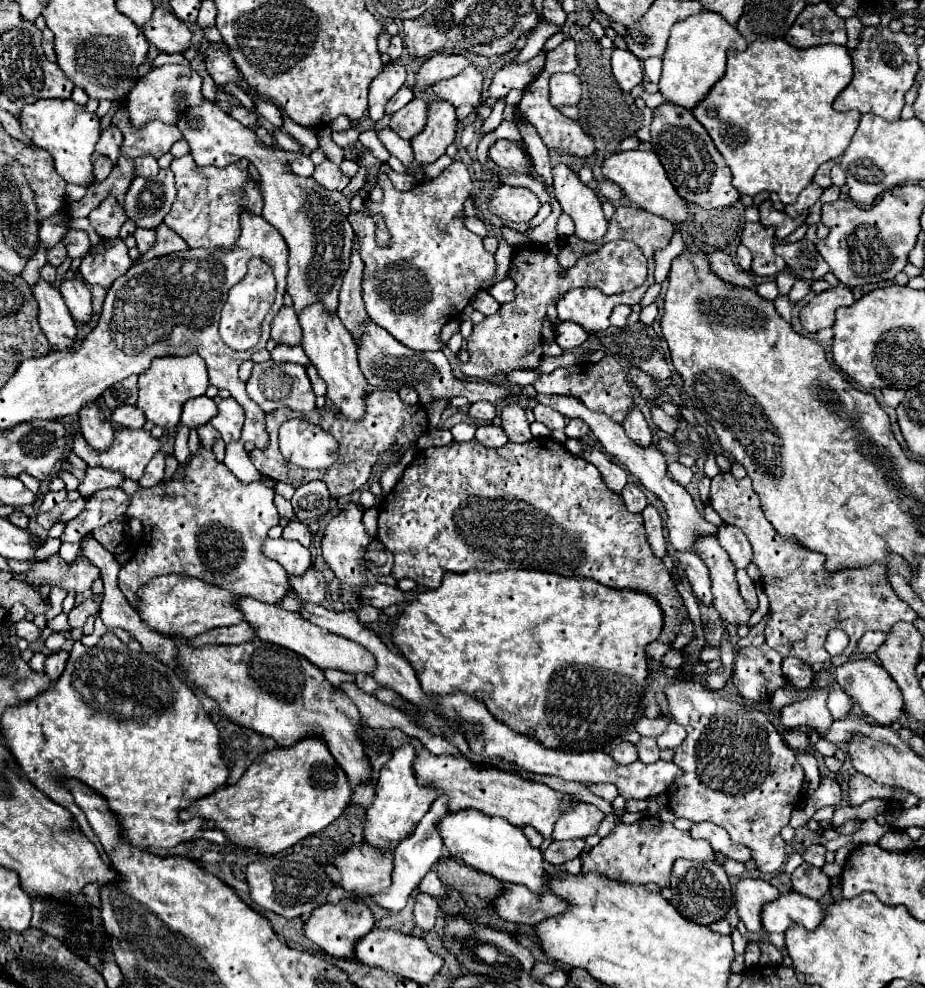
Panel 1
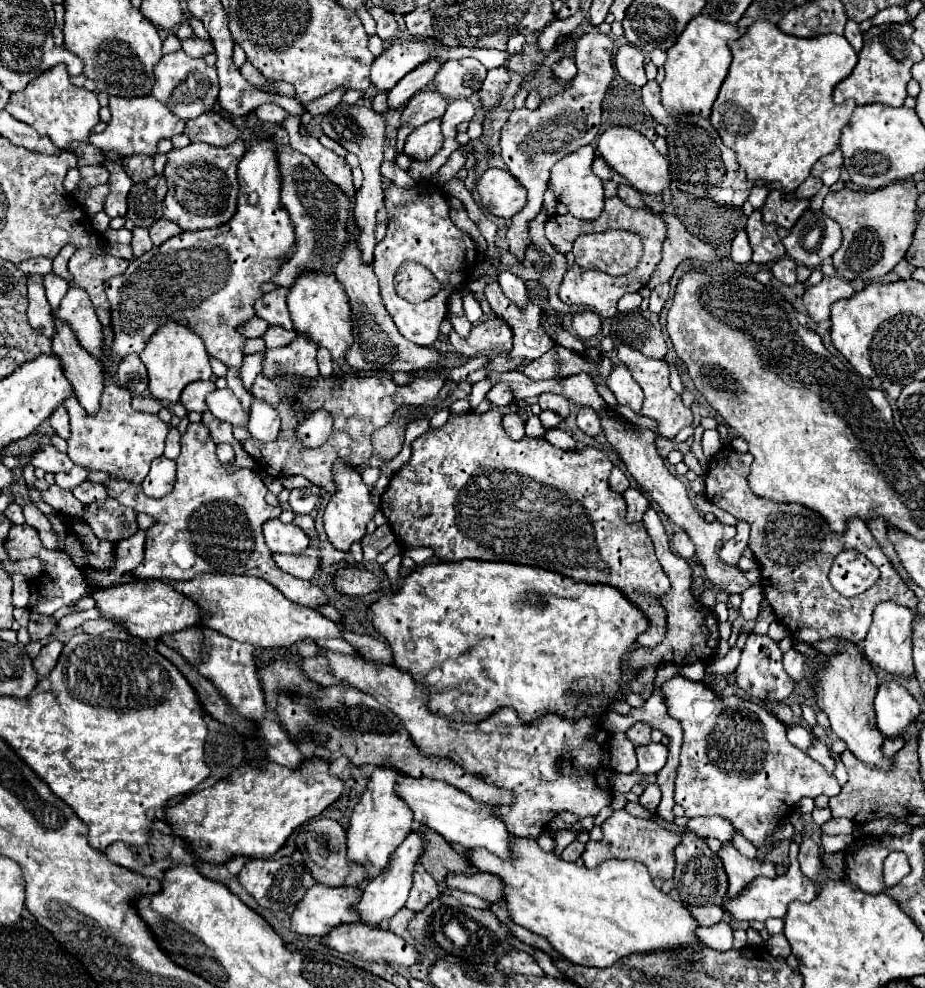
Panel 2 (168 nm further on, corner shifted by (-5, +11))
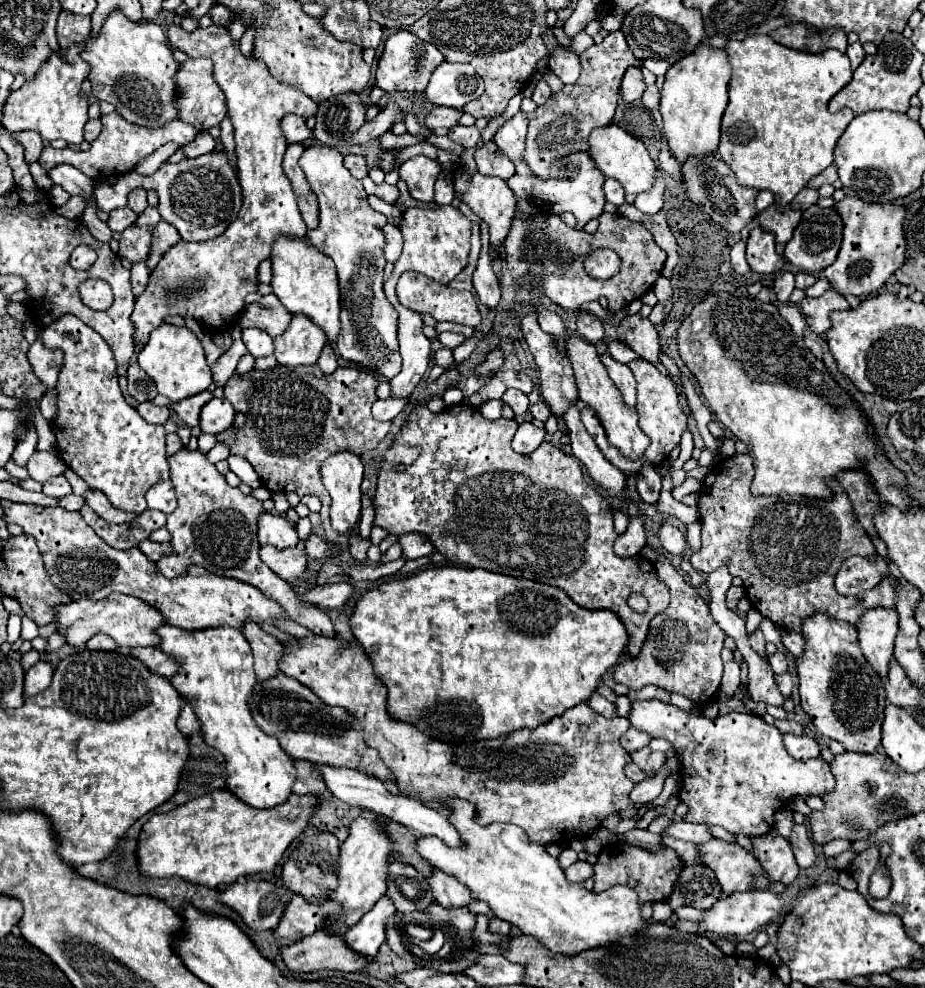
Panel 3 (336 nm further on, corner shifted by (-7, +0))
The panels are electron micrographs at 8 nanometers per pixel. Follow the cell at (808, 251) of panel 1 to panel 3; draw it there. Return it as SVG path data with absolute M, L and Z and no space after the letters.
M811 205L809 209L803 211L801 223L797 225L793 239L785 245L785 257L801 271L805 273L815 273L815 271L823 271L825 267L829 267L841 247L843 241L843 221L839 217L839 213L829 207L829 209L821 209L819 205Z

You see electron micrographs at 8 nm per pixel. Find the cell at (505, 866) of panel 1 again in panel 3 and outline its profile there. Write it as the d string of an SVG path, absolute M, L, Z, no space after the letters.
M313 765L315 771L321 775L323 783L327 785L327 789L341 801L353 805L353 807L361 807L361 809L369 809L377 815L383 815L387 819L393 819L409 829L413 829L417 835L435 835L439 837L443 843L447 843L449 847L461 847L461 839L457 829L449 823L447 817L443 817L439 811L423 805L417 799L409 799L405 795L393 795L385 789L385 783L381 783L375 777L363 775L359 771L353 769L345 769L345 767L331 767L331 765Z

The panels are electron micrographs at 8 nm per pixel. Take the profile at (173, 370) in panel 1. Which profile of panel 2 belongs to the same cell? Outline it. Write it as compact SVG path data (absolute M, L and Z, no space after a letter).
M165 324L165 328L159 328L159 332L151 336L139 358L143 360L149 374L151 396L165 404L179 402L179 396L187 384L195 380L209 380L213 376L203 340L183 324Z

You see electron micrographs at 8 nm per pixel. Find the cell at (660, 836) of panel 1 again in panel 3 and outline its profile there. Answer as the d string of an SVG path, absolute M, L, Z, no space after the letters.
M617 845L613 853L599 853L599 859L597 859L597 865L593 867L595 869L595 893L601 893L601 891L607 891L611 889L613 885L627 885L627 887L633 887L639 895L639 903L647 903L647 901L667 901L671 891L673 891L673 885L681 873L681 861L677 857L677 853L669 847L663 847L661 851L657 853L651 853L647 849L641 849L641 847L633 847L633 845Z

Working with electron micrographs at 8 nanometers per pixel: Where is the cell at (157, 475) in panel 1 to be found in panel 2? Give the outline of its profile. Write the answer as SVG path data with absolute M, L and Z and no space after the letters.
M161 456L161 458L153 460L151 470L141 486L147 496L161 498L161 496L169 494L169 490L173 488L173 482L175 482L175 462Z

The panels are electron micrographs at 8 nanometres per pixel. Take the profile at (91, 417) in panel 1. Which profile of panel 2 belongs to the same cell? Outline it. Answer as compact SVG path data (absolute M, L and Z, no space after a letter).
M53 316L53 320L57 328L57 336L53 336L53 352L61 358L65 376L73 384L79 404L89 414L97 414L101 404L99 400L105 388L105 372L101 360L81 348L77 336L73 336L65 320L57 320L57 316Z

